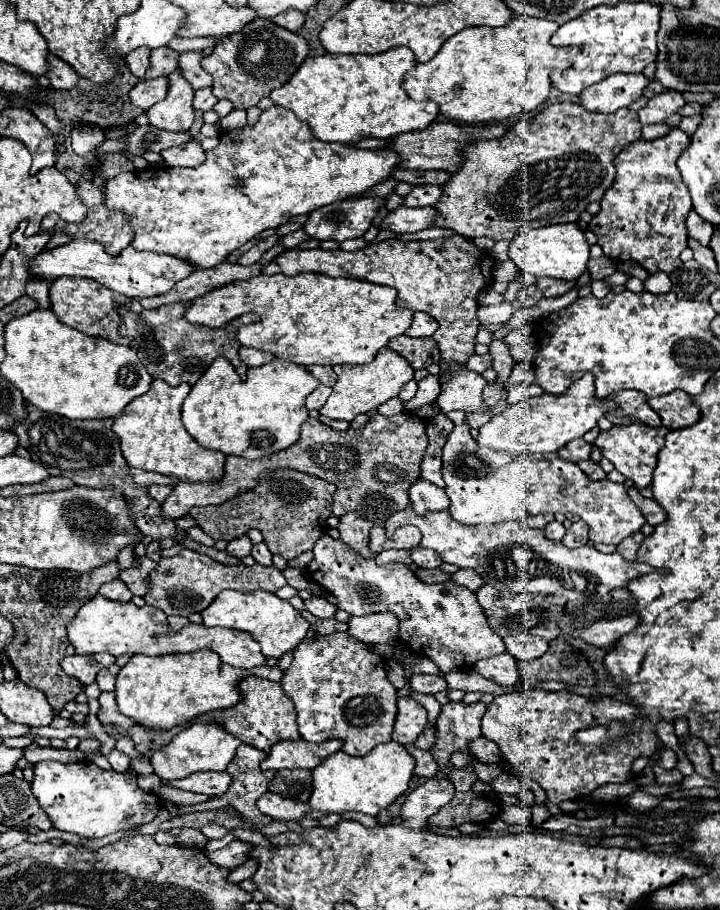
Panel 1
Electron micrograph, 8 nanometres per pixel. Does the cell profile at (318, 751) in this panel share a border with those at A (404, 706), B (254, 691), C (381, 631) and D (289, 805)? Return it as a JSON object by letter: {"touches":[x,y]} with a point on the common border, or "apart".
{"A":"apart","B":{"touches":[282,740]},"C":"apart","D":"apart"}

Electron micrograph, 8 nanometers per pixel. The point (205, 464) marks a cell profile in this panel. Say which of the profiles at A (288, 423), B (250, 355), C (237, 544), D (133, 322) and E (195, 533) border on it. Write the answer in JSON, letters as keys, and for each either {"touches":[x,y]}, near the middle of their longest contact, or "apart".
{"A":{"touches":[191,434]},"B":"apart","C":"apart","D":{"touches":[170,384]},"E":"apart"}

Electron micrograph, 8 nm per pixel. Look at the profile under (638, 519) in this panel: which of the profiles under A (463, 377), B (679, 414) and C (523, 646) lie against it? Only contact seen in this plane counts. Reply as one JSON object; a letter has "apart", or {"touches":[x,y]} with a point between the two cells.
{"A":{"touches":[456,410]},"B":"apart","C":"apart"}

